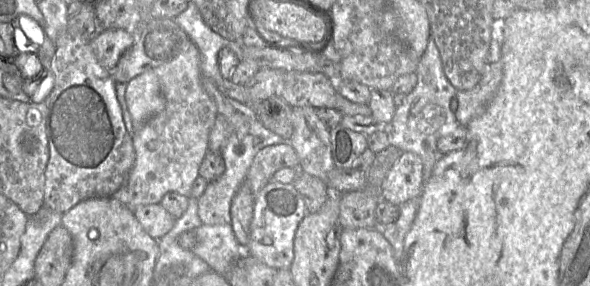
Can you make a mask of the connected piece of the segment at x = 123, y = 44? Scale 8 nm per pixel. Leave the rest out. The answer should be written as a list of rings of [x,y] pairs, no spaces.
[[[126,29],[99,30],[90,41],[98,63],[112,72],[120,57],[133,45],[135,34]]]

